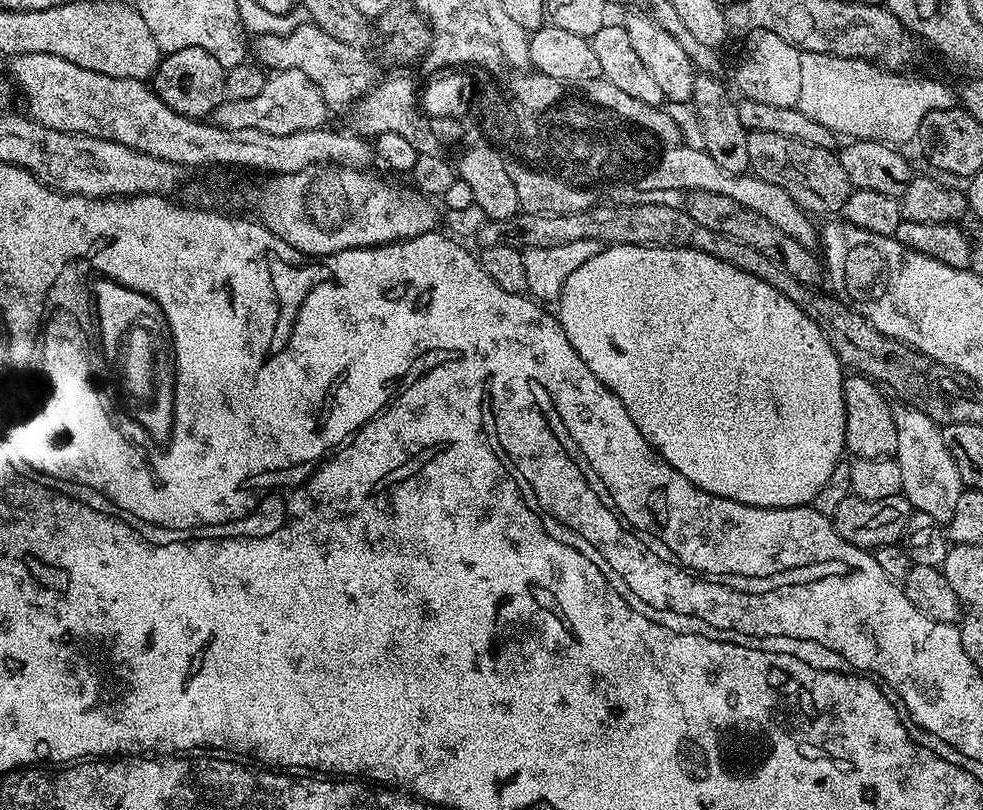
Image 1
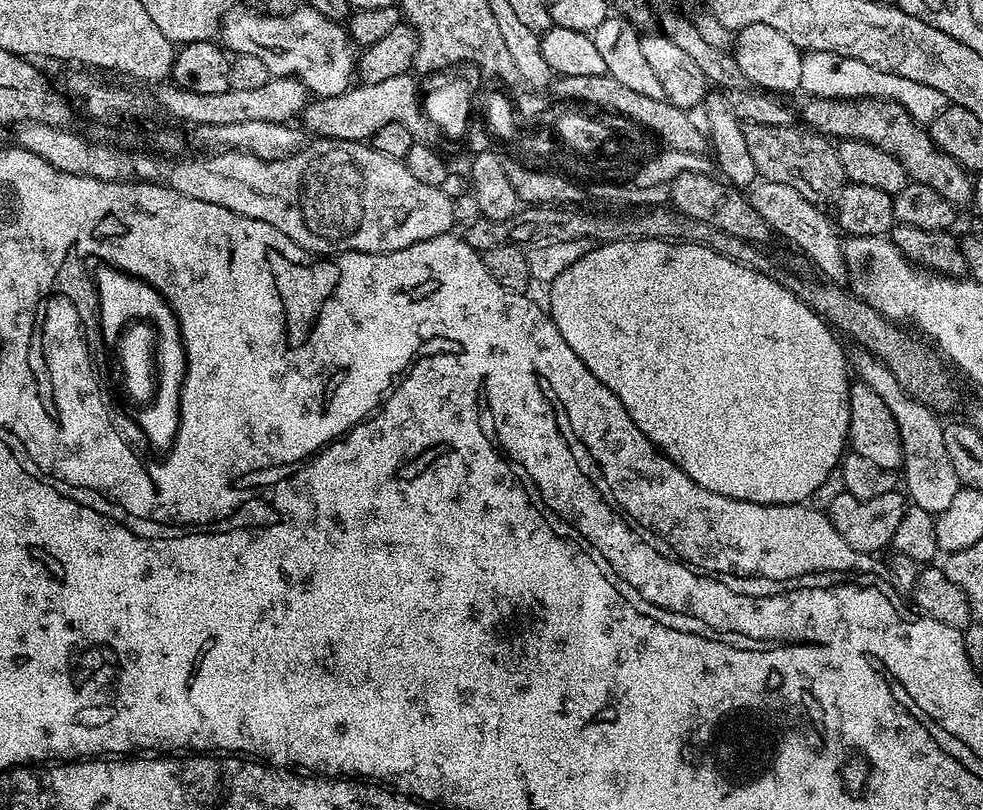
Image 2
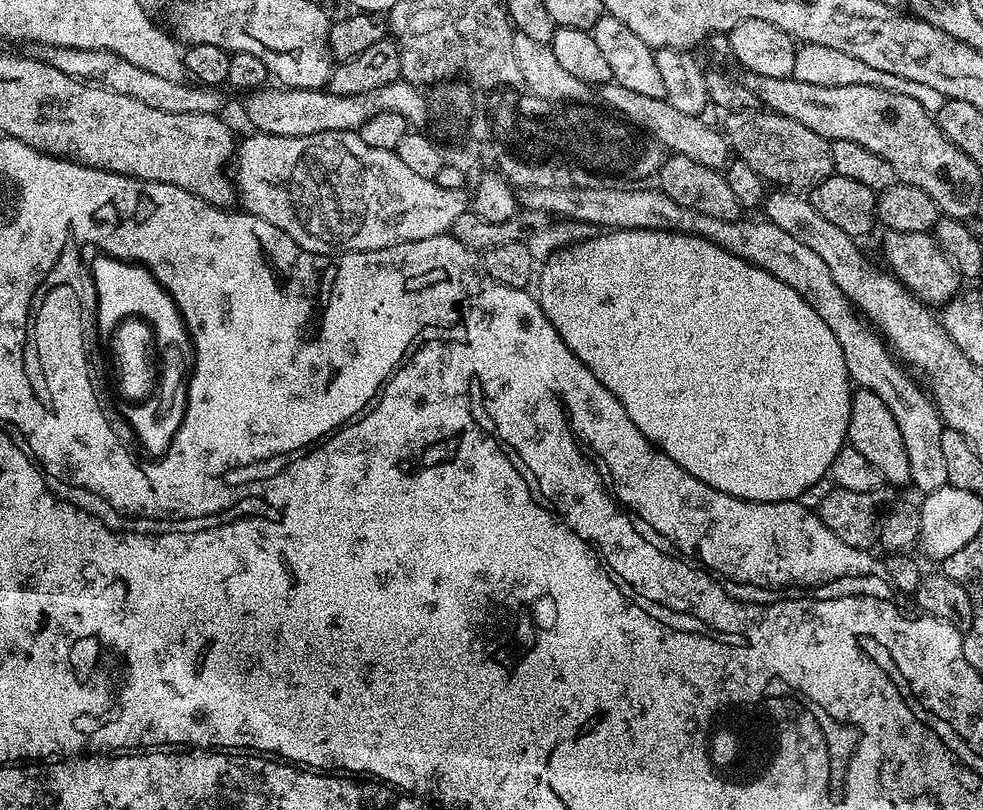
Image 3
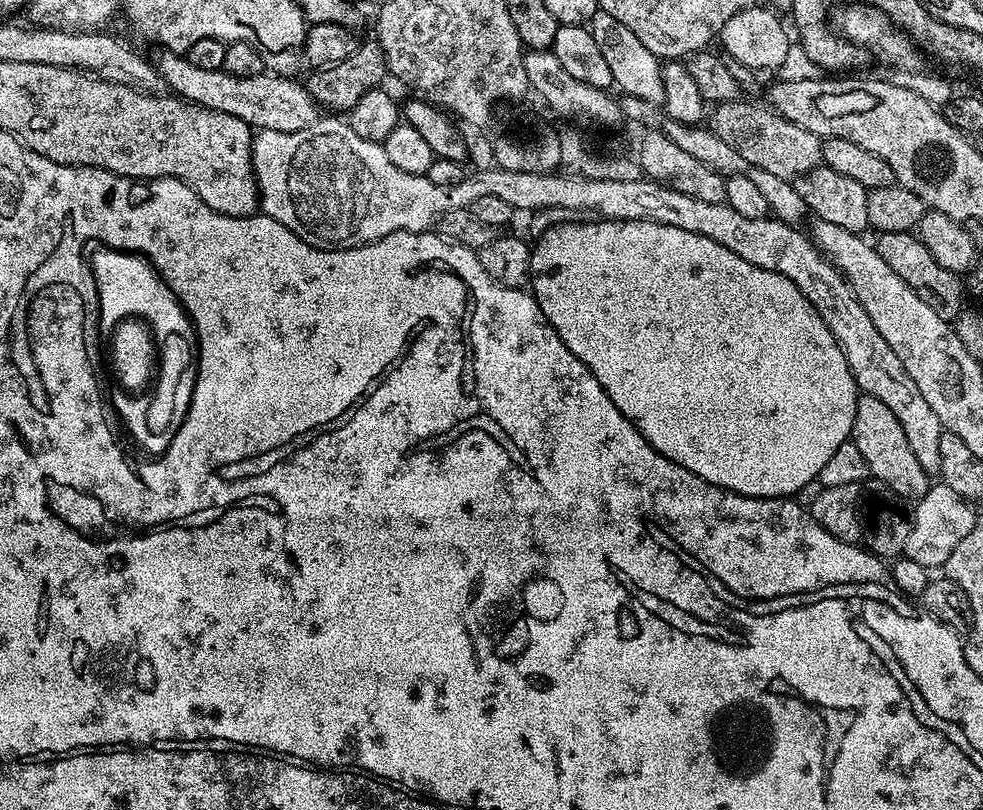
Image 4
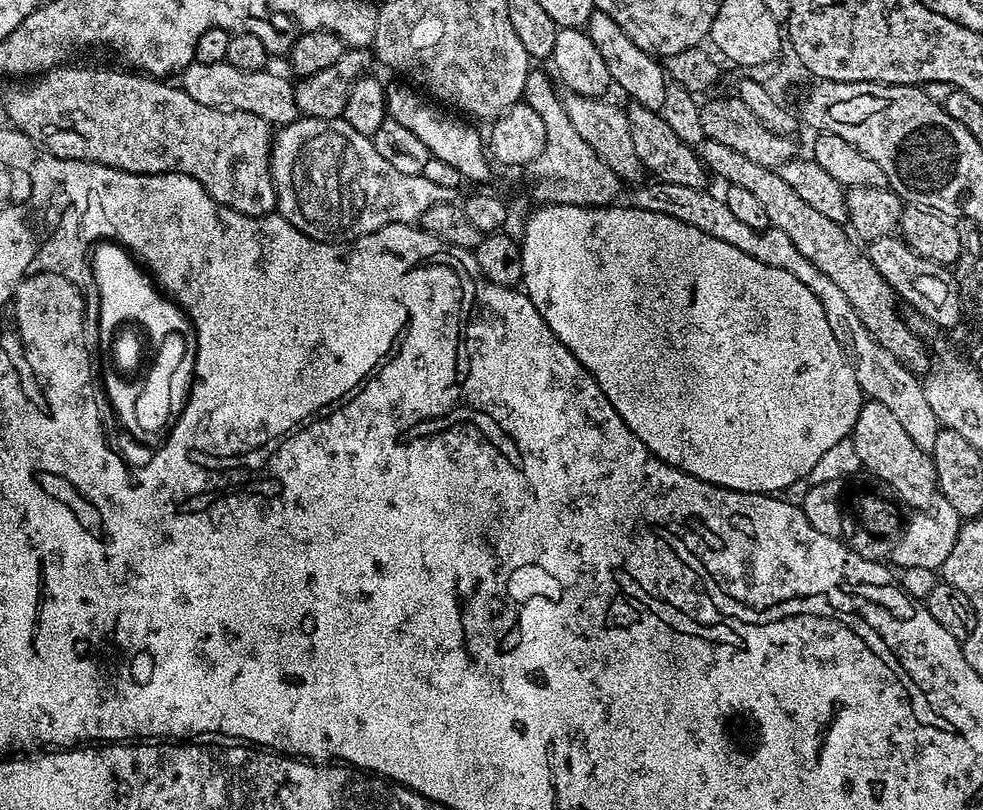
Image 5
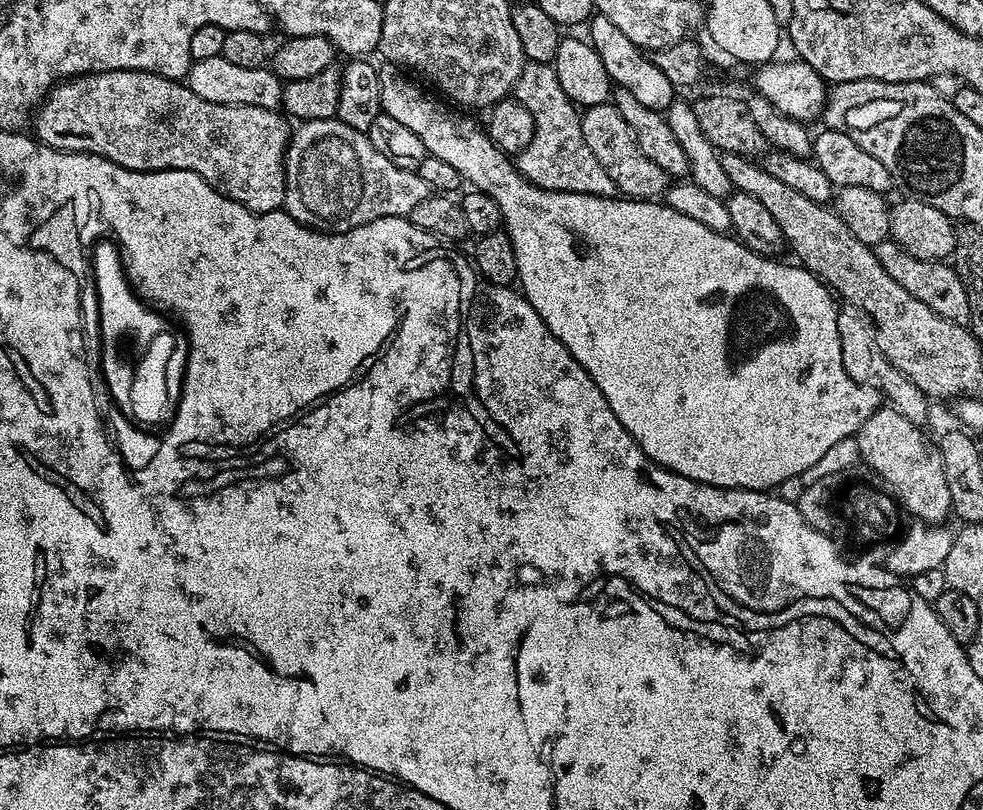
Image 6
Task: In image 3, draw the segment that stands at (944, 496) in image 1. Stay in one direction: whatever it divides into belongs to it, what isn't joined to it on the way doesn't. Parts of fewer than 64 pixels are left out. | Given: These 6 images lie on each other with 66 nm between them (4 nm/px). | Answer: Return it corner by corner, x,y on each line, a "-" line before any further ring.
563,186
522,188
518,192
518,204
523,211
525,208
528,212
549,212
552,216
565,216
566,219
577,220
580,224
597,224
597,229
600,230
655,228
661,232
687,232
690,236
700,236
703,240
710,240
719,248
725,248
730,254
742,258
747,264
753,264
774,274
774,278
786,282
790,290
800,295
814,310
814,314
818,314
818,318
826,322
830,334
838,338
838,346
842,346
842,358
846,358
849,381
856,388
865,388
878,394
878,398
886,402
886,410
894,414
894,422
898,422
902,443
906,446
906,458
910,458
911,487
916,487
920,494
927,494
948,483
946,461
943,459
940,445
945,426
940,419
940,411
932,402
931,395
915,379
908,380
909,373
898,363
889,345
865,323
857,308
846,298
846,294
838,290
838,282
834,282
826,262
822,262
822,258
818,258
818,254
814,254
810,246
798,242
798,238
786,234
786,230
774,226
766,218
759,218
760,220
710,218
710,214
698,214
686,206
678,206
678,202
667,197
659,187
644,187
648,186
623,186
610,189

